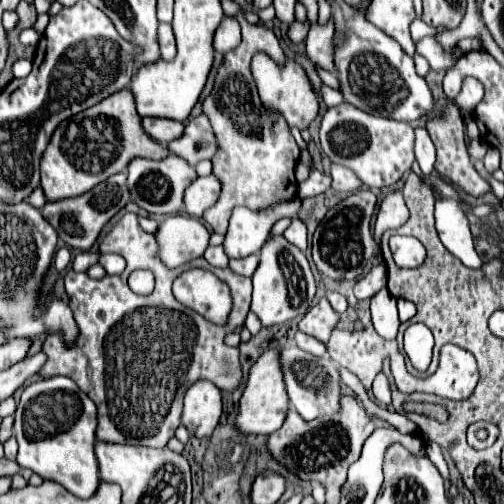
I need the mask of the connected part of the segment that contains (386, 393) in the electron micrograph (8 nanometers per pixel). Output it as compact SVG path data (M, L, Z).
M380 372L372 384L372 394L374 398L382 404L388 406L390 404L390 386L388 386L388 378L384 376L384 372Z

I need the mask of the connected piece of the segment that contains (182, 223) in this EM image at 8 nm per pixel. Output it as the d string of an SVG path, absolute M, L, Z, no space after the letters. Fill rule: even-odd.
M172 214L158 224L156 230L158 258L168 268L178 268L184 262L196 260L204 254L210 232L200 220L186 214Z

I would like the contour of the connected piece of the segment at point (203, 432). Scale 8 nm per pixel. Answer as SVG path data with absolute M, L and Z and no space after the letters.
M208 380L194 382L184 394L182 410L182 424L188 428L188 432L198 438L208 438L214 432L220 414L222 414L220 390Z

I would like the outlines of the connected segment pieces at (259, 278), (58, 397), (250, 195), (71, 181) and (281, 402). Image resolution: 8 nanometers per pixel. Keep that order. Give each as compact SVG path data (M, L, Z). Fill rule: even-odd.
M282 234L268 238L260 250L260 264L252 276L252 310L258 314L262 326L284 324L296 316L302 316L314 298L316 286L310 264L302 250L292 246Z
M66 376L32 382L24 388L14 414L14 436L18 440L20 468L30 468L44 480L62 484L78 498L90 498L98 484L98 462L94 456L96 440L96 406Z
M238 14L238 22L242 26L242 42L238 48L224 54L216 72L214 90L202 102L202 112L208 116L218 142L216 158L210 160L212 174L222 182L220 198L204 212L202 218L218 234L226 234L232 208L246 206L250 210L264 210L278 202L292 200L298 190L294 166L300 158L300 148L284 118L264 110L260 96L256 96L256 84L250 70L252 56L258 52L268 54L280 66L284 66L286 56L270 28L248 24L244 14Z
M122 90L60 122L40 160L40 188L48 200L80 196L112 174L124 172L134 156L160 160L166 154L168 150L142 130L132 92Z
M268 350L248 370L248 378L246 378L244 392L242 392L240 402L238 402L238 412L236 412L234 426L240 434L268 436L282 426L282 422L286 418L286 412L288 412L288 394L286 394L286 388L284 388L278 350Z

